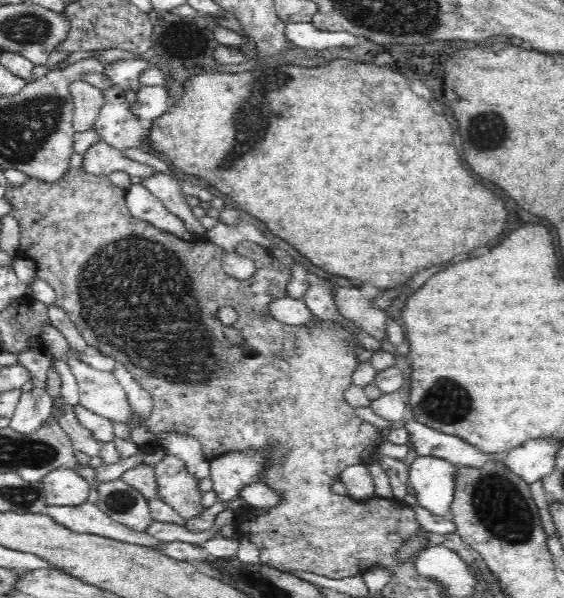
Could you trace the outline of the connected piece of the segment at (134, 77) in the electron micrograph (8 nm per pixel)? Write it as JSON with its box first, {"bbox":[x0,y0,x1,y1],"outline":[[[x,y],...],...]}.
{"bbox":[103,58,151,91],"outline":[[[145,58],[141,59],[121,59],[121,61],[113,61],[107,63],[103,73],[107,74],[115,85],[121,86],[125,91],[137,91],[142,85],[139,77],[143,71],[147,71],[151,67],[151,63]]]}

